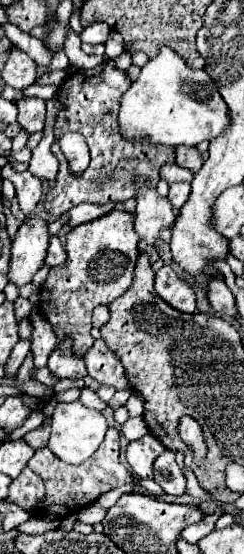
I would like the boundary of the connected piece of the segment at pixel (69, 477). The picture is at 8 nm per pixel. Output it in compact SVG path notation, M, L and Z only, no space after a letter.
M112 427L108 429L104 443L94 453L94 457L90 457L90 461L84 461L82 465L66 465L64 461L54 457L54 453L48 447L44 447L34 453L34 457L28 461L28 467L42 477L44 489L46 489L44 499L38 503L38 507L32 513L42 511L42 513L66 517L66 515L78 511L80 507L96 501L102 493L106 493L114 487L132 483L130 471L120 463L120 433Z

